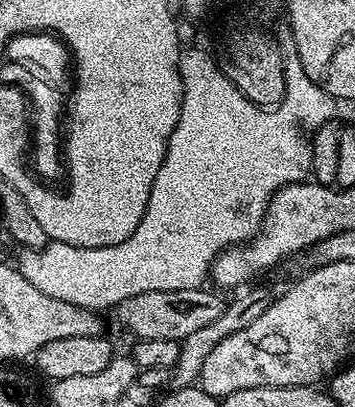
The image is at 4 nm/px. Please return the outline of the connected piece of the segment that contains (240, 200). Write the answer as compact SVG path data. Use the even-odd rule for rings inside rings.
M186 47L179 52L178 70L182 80L182 106L176 131L168 139L164 163L156 171L152 191L148 195L148 207L144 219L124 239L112 247L72 247L72 243L47 240L42 249L22 249L16 267L44 295L60 299L60 303L72 303L95 311L110 310L136 295L148 291L184 291L197 289L202 280L210 277L215 259L233 245L241 245L258 234L264 211L278 189L295 185L311 176L310 143L302 134L302 121L309 127L325 125L335 120L334 112L339 102L328 91L316 87L304 72L298 54L285 54L283 63L284 95L276 107L262 108L250 102L222 73L214 61L202 49Z

